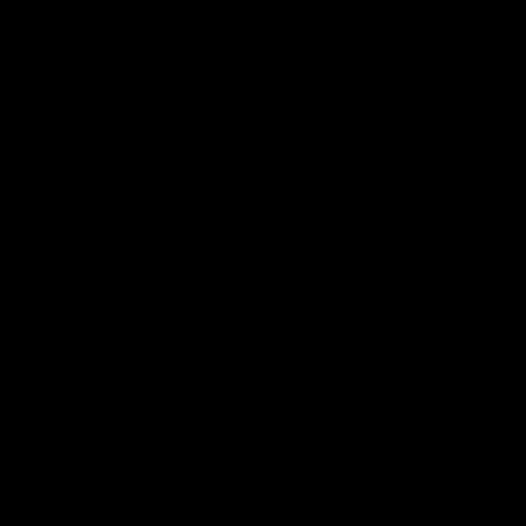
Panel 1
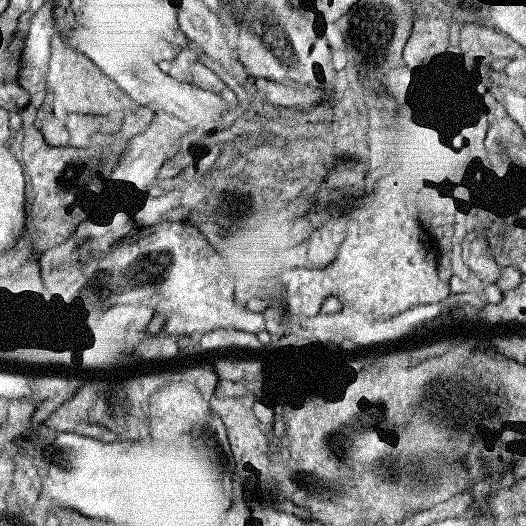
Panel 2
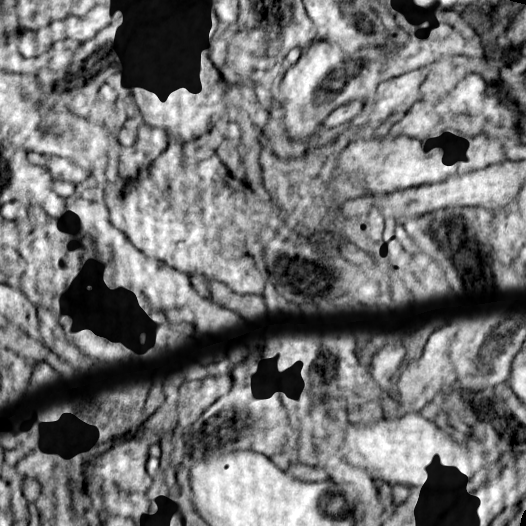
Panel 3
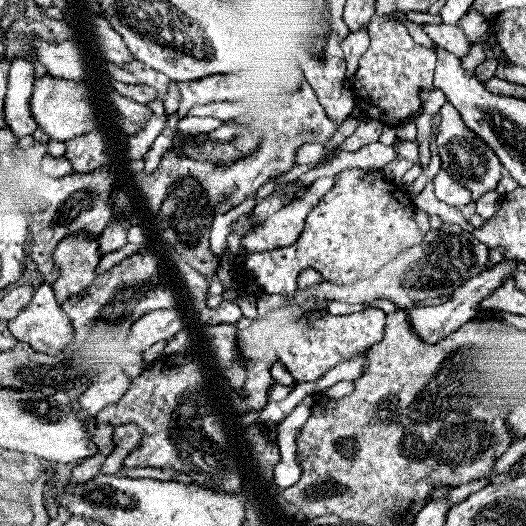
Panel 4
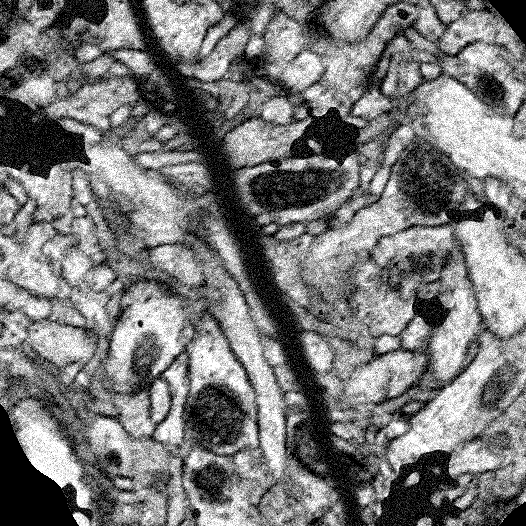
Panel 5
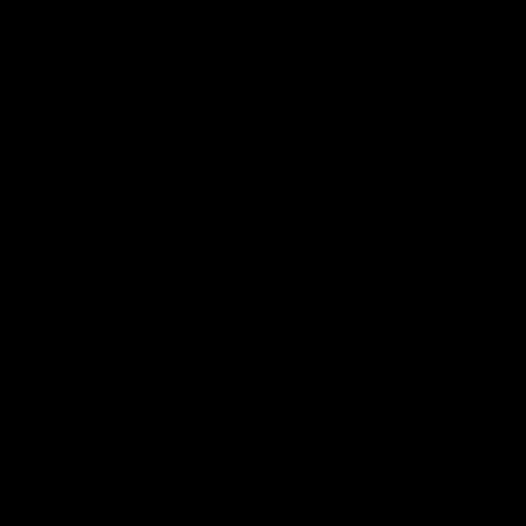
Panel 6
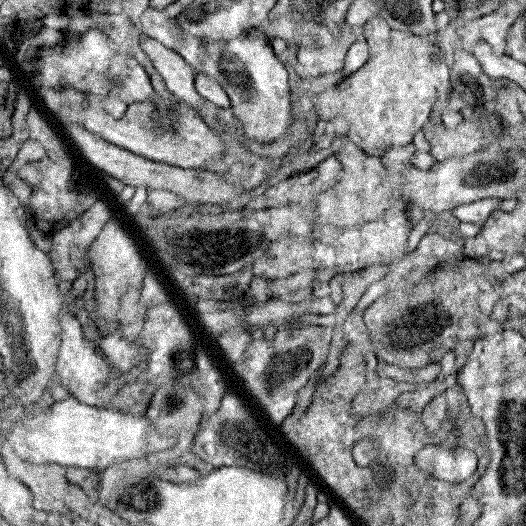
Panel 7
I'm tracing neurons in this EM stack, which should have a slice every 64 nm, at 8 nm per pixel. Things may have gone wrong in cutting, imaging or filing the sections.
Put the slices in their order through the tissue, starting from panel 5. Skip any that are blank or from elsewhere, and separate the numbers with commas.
5, 7, 3, 2, 4

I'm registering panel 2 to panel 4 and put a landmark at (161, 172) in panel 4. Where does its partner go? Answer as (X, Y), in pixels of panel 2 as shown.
(217, 167)

